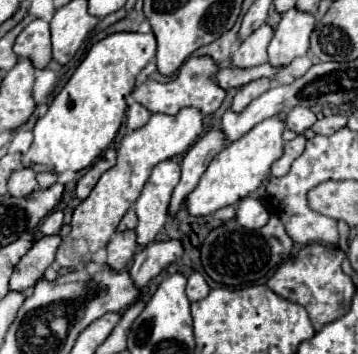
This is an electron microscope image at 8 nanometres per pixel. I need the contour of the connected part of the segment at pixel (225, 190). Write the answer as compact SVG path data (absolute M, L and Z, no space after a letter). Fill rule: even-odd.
M273 115L255 125L247 135L243 135L235 143L227 145L219 155L213 157L199 185L187 197L187 211L191 215L211 215L227 205L239 203L249 193L257 191L257 187L269 178L271 163L283 155L283 131L285 123L277 115Z

